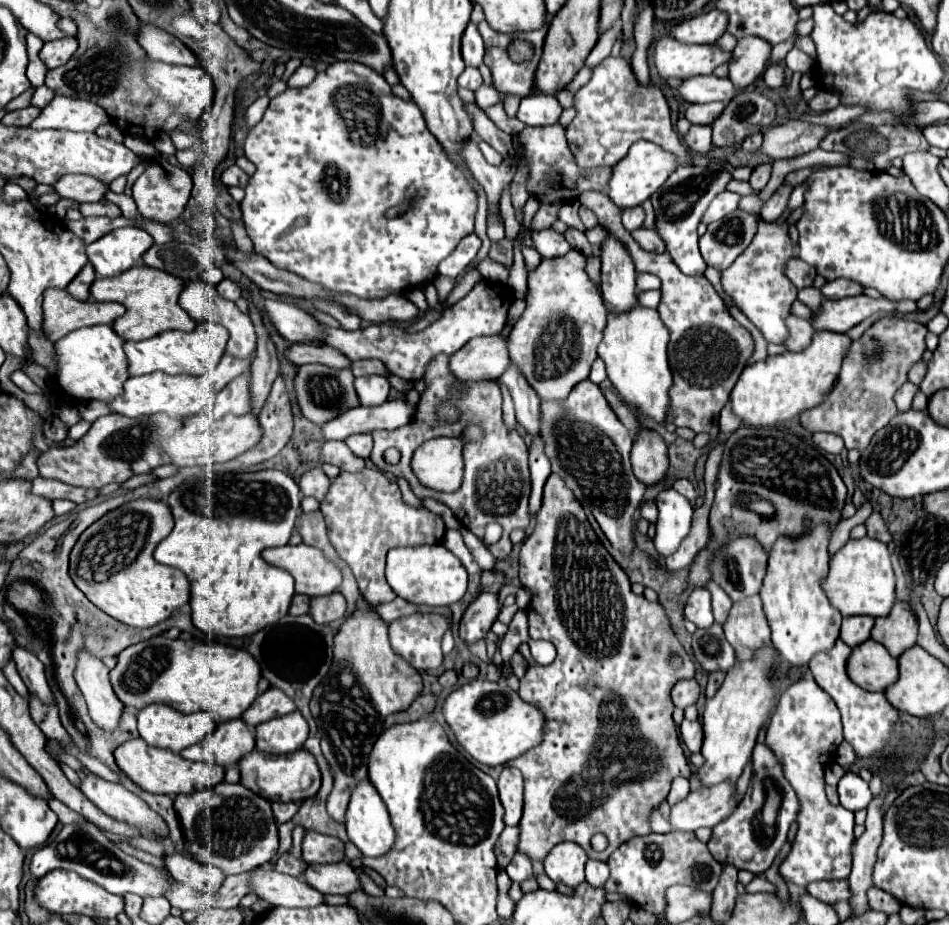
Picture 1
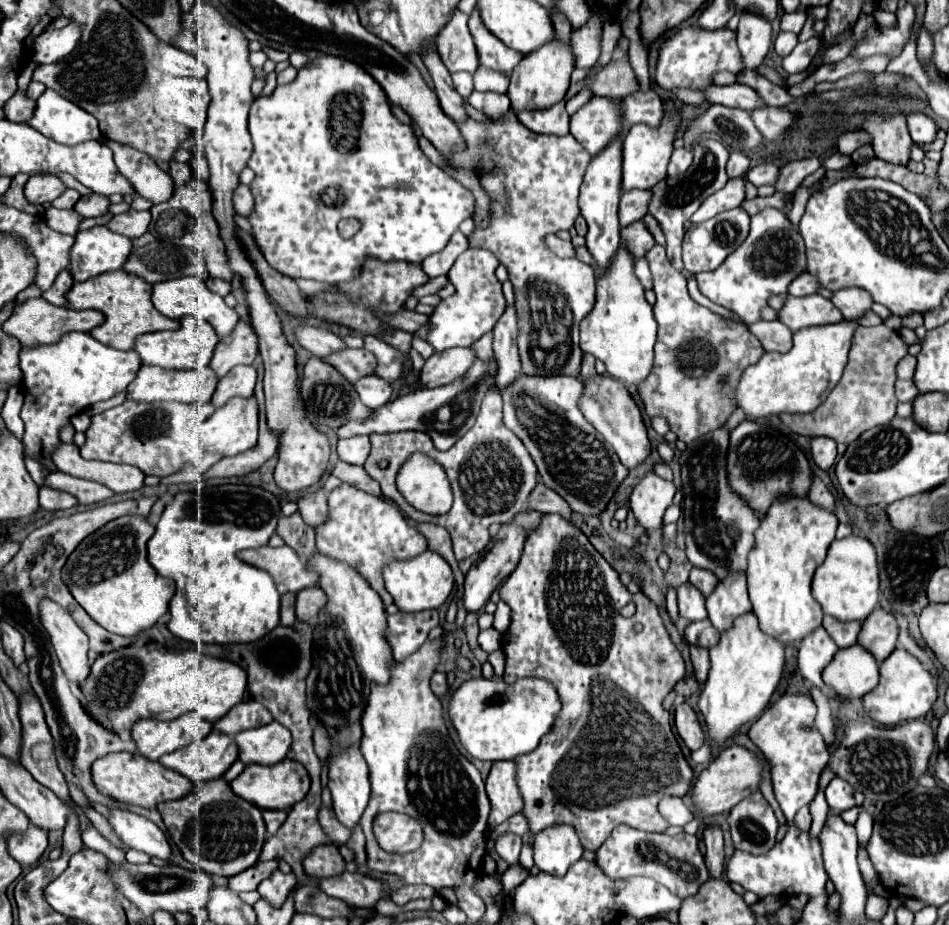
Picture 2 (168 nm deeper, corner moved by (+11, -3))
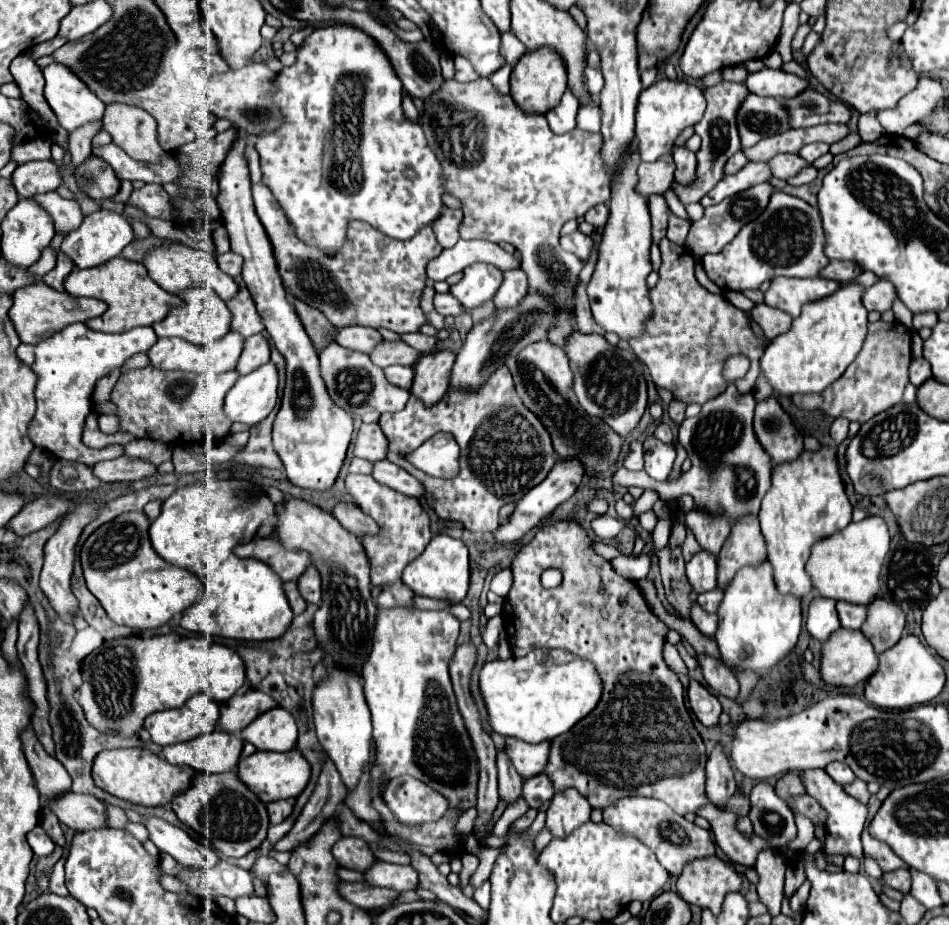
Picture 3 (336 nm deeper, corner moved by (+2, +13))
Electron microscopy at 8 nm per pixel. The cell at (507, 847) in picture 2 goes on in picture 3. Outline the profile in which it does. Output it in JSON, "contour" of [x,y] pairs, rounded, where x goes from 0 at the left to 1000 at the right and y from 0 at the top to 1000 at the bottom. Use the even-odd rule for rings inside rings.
{"contour":[[[525,813],[525,845],[527,845],[527,865],[533,867],[533,871],[537,871],[540,867],[544,867],[550,861],[550,841],[546,839],[546,835],[542,835],[542,828],[537,826],[535,817],[529,813]]]}

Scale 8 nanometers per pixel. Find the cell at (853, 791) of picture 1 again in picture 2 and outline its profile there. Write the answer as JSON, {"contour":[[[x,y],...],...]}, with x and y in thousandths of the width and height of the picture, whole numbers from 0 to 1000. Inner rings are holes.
{"contour":[[[878,841],[874,845],[874,850],[869,852],[869,863],[871,863],[874,874],[882,876],[882,878],[888,878],[888,876],[895,876],[901,871],[899,850],[886,841]]]}

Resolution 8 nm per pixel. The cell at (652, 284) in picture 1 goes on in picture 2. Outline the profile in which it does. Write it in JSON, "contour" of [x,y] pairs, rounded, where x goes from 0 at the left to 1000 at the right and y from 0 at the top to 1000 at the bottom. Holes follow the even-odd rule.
{"contour":[[[675,279],[675,281],[671,281],[671,283],[669,283],[669,298],[675,303],[675,307],[678,307],[682,314],[688,309],[686,294],[684,294],[684,285],[682,285],[682,281],[680,281],[680,279]]]}

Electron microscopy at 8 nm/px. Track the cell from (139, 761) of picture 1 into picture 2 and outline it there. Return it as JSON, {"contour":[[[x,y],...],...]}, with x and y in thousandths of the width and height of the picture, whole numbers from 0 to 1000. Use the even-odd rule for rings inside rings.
{"contour":[[[123,813],[115,815],[111,819],[104,819],[96,828],[96,839],[100,852],[117,861],[119,865],[136,871],[149,871],[149,874],[163,874],[168,867],[187,865],[191,861],[197,861],[201,854],[205,854],[203,845],[195,839],[170,828],[168,824],[159,824],[149,815],[136,815],[136,813]]]}

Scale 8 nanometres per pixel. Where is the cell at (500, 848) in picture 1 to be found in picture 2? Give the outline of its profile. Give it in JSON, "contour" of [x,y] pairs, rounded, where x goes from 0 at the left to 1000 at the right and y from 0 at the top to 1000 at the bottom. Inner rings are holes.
{"contour":[[[545,878],[545,880],[536,882],[536,886],[532,886],[532,891],[526,891],[526,893],[517,899],[517,904],[524,906],[524,904],[530,902],[530,899],[543,899],[543,902],[551,904],[551,902],[555,899],[555,893],[557,893],[557,891],[555,891],[553,882],[549,882],[549,878]]]}

